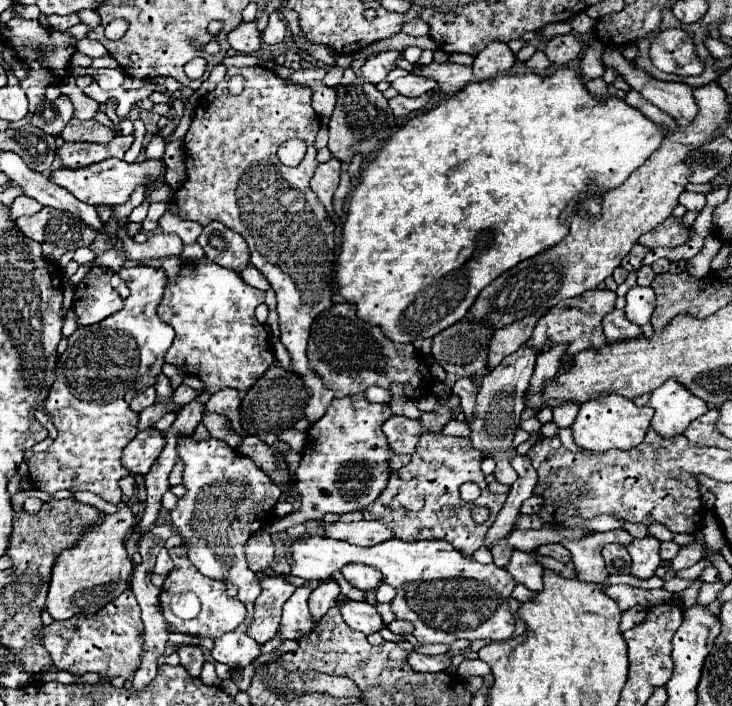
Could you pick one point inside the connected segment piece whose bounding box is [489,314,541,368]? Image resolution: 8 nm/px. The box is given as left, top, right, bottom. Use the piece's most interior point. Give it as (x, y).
(505, 341)

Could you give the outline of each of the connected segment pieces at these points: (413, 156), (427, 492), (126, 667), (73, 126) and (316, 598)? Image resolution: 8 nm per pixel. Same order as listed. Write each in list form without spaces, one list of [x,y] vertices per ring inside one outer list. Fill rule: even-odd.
[[[559,68],[557,74],[547,78],[541,78],[537,74],[525,74],[525,76],[501,74],[485,82],[467,84],[461,92],[451,96],[447,102],[407,120],[407,124],[383,144],[375,160],[361,172],[359,184],[353,190],[349,200],[347,220],[343,224],[343,234],[341,234],[341,254],[337,258],[337,274],[335,274],[339,294],[345,298],[345,302],[357,306],[357,316],[361,320],[371,322],[371,326],[379,326],[391,342],[407,344],[419,338],[431,338],[441,330],[449,328],[451,324],[459,322],[473,306],[477,294],[485,286],[489,286],[489,282],[493,282],[505,270],[517,266],[519,262],[535,256],[541,250],[551,248],[553,244],[561,242],[567,236],[569,227],[559,222],[559,214],[567,206],[567,202],[575,196],[575,192],[585,190],[589,178],[593,178],[597,186],[605,186],[605,188],[619,186],[621,182],[625,182],[625,178],[629,178],[633,170],[637,170],[659,148],[663,136],[665,136],[663,128],[655,126],[637,108],[627,106],[623,100],[619,98],[595,100],[585,90],[581,76],[573,68]]]
[[[425,434],[421,436],[419,444],[417,444],[417,452],[411,456],[411,462],[407,466],[403,466],[401,470],[391,472],[389,476],[389,486],[381,492],[381,496],[369,504],[363,510],[365,520],[379,520],[385,526],[389,526],[397,538],[405,540],[405,542],[417,542],[417,540],[445,540],[449,544],[453,544],[459,552],[471,556],[475,550],[479,550],[483,546],[485,534],[487,530],[493,526],[499,510],[503,508],[507,500],[507,494],[491,494],[487,490],[487,482],[483,478],[481,472],[481,452],[473,450],[473,444],[469,442],[469,438],[455,438],[455,436],[441,436],[441,434]],[[465,482],[475,482],[481,488],[481,496],[473,502],[465,502],[459,496],[459,486]],[[475,506],[485,506],[491,510],[491,516],[485,524],[477,526],[471,518],[471,512]]]
[[[125,590],[93,616],[75,616],[61,622],[55,620],[51,626],[43,628],[41,642],[53,656],[57,670],[71,674],[97,672],[101,678],[121,676],[129,680],[139,668],[143,652],[143,622],[133,590]]]
[[[73,118],[61,130],[61,138],[65,142],[109,142],[115,134],[111,128],[97,124],[97,120],[79,120]]]
[[[325,580],[321,582],[309,596],[309,610],[315,620],[319,620],[339,598],[341,590],[335,580]]]

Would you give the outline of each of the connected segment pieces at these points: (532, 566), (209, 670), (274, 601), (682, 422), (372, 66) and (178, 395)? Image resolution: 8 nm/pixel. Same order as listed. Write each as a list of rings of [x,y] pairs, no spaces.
[[[513,552],[511,564],[507,566],[507,572],[519,582],[525,584],[533,592],[543,590],[543,564],[537,562],[535,554],[529,552]]]
[[[205,664],[203,666],[203,672],[201,672],[201,682],[205,682],[205,684],[211,684],[211,686],[217,686],[217,684],[221,684],[221,680],[217,678],[217,674],[215,674],[215,666],[213,664]]]
[[[267,576],[261,580],[261,594],[255,600],[255,618],[249,624],[247,634],[257,642],[265,644],[277,634],[281,620],[281,608],[293,594],[295,586],[279,576]]]
[[[667,380],[663,386],[653,390],[649,406],[655,410],[651,428],[663,438],[683,434],[695,418],[709,410],[701,398],[695,398],[677,380]]]
[[[389,50],[389,52],[381,52],[373,58],[367,60],[367,64],[361,68],[361,74],[367,82],[371,84],[379,84],[381,80],[385,80],[385,76],[397,68],[397,58],[401,56],[401,52],[397,50]]]
[[[181,384],[181,386],[177,388],[177,392],[173,394],[173,402],[175,402],[175,404],[185,406],[185,404],[189,404],[189,402],[191,402],[195,396],[197,396],[197,392],[195,392],[193,388],[189,388],[189,386]]]

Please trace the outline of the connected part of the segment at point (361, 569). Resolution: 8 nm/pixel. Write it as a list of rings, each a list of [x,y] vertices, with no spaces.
[[[349,564],[349,566],[343,566],[341,572],[347,578],[347,582],[359,590],[371,590],[381,582],[381,572],[365,564]]]

